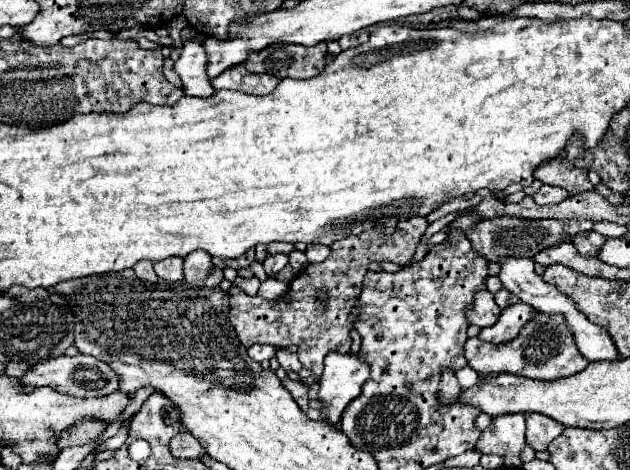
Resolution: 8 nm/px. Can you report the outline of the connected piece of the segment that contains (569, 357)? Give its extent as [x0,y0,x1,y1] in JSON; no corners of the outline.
[465,312,589,380]

